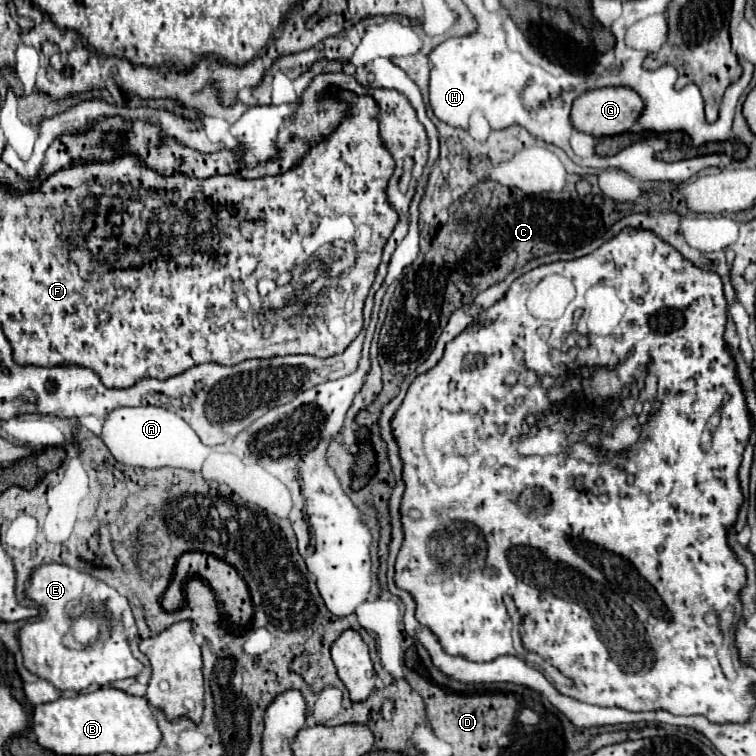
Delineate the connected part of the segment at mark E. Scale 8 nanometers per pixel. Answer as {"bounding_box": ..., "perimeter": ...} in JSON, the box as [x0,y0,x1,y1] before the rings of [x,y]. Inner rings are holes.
{"bounding_box":[18,563,142,691],"perimeter":[[[54,563],[54,565],[42,565],[30,581],[30,587],[26,589],[26,595],[36,601],[42,609],[44,615],[38,621],[26,623],[18,637],[20,637],[20,647],[24,655],[24,665],[28,671],[34,675],[50,681],[58,689],[66,691],[84,691],[90,685],[108,685],[110,681],[116,679],[126,679],[126,677],[136,677],[142,671],[142,663],[132,655],[128,639],[136,637],[136,623],[130,611],[130,605],[126,597],[122,597],[116,589],[106,585],[100,579],[94,579],[88,573],[80,573],[76,569],[70,569],[66,565]],[[100,599],[100,603],[106,605],[106,609],[116,615],[116,631],[100,643],[94,645],[80,645],[70,641],[68,631],[72,625],[72,609],[84,601]]]}

